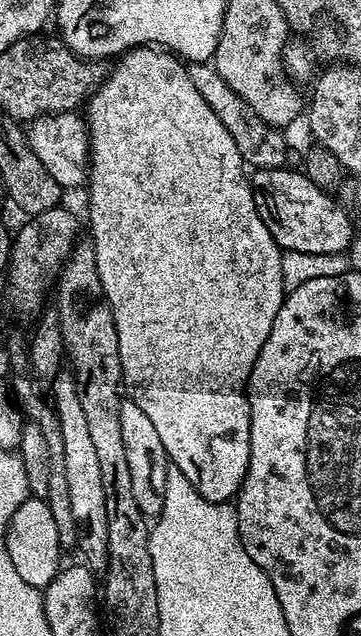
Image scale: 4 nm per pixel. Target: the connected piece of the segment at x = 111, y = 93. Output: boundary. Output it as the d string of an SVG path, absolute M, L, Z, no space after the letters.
M157 46L130 48L114 64L117 65L113 69L110 67L105 79L94 88L93 95L87 101L89 113L84 113L83 119L89 133L88 235L93 242L105 303L113 312L115 330L119 334L121 379L124 387L129 387L128 399L133 400L135 406L147 414L147 418L151 418L172 467L183 470L187 482L191 482L191 486L195 486L195 490L207 502L224 504L232 501L241 491L241 484L249 472L249 397L243 394L242 389L246 387L255 358L259 358L259 350L263 350L263 342L267 342L267 334L271 334L271 326L275 326L275 314L279 314L281 303L287 295L281 269L282 249L277 247L276 239L268 232L257 209L247 165L239 154L239 146L235 146L231 134L227 134L227 126L219 122L215 110L203 102L203 94L195 90L188 67L174 53Z

